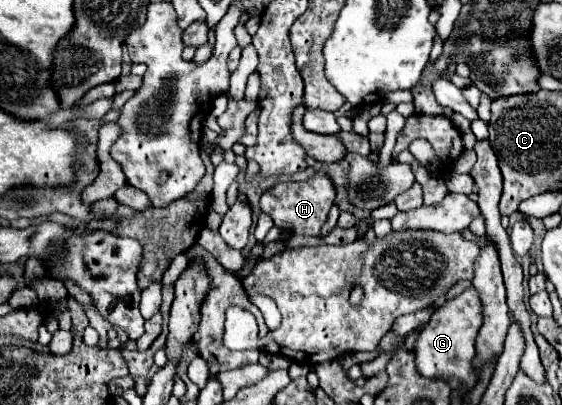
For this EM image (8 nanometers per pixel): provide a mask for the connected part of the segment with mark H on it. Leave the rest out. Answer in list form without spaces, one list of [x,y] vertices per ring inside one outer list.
[[[315,171],[307,181],[287,181],[273,185],[260,199],[260,208],[270,215],[274,224],[283,231],[293,234],[317,236],[327,221],[327,213],[335,201],[335,185],[325,171]]]

